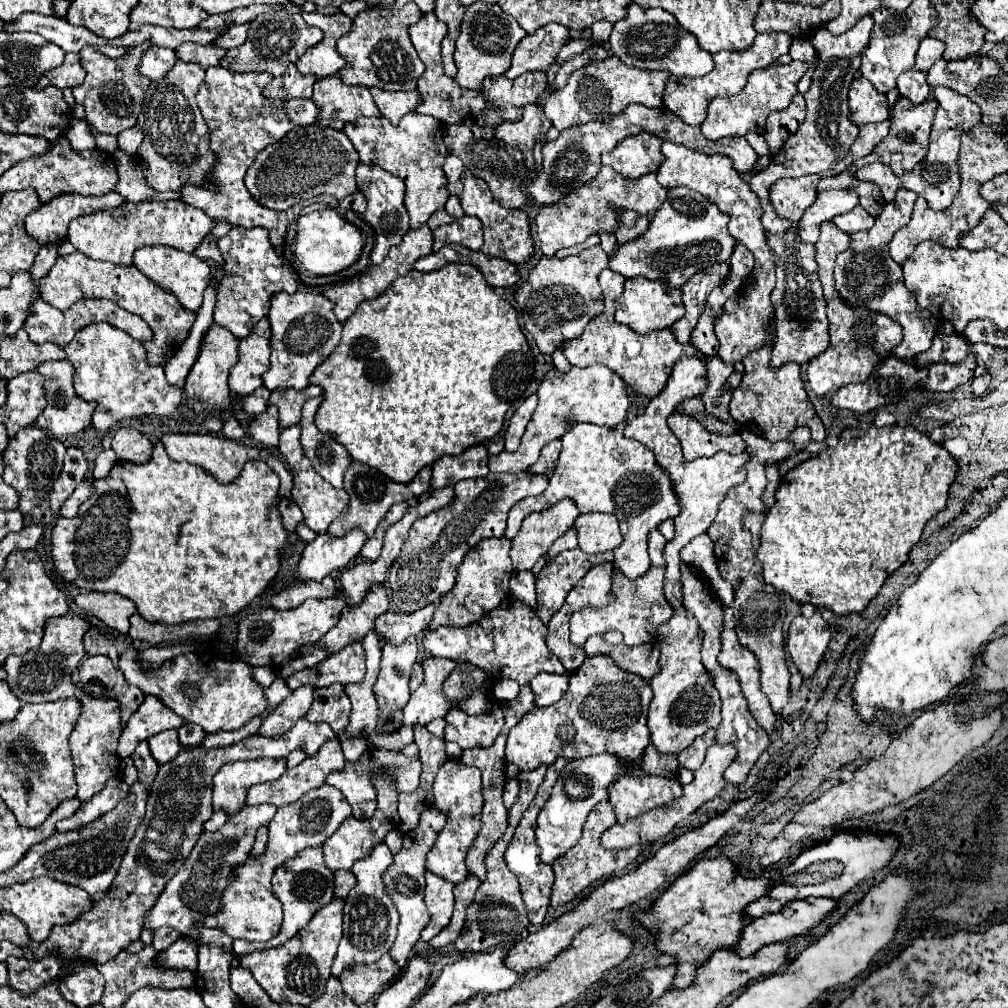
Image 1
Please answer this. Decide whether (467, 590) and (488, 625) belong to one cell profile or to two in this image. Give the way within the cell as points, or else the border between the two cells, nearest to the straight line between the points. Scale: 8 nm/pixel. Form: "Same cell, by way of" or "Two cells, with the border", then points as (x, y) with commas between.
Two cells, with the border (429, 629), (434, 631), (438, 627), (460, 628), (477, 623), (483, 616), (488, 615), (497, 606), (500, 606), (503, 600), (510, 595)

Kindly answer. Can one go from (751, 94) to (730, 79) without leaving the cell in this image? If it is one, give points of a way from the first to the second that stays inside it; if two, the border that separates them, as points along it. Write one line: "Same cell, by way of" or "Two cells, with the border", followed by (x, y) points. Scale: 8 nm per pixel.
Two cells, with the border (700, 127), (706, 120), (708, 105), (713, 98), (729, 97), (738, 94), (747, 85), (749, 74), (753, 70), (774, 65)

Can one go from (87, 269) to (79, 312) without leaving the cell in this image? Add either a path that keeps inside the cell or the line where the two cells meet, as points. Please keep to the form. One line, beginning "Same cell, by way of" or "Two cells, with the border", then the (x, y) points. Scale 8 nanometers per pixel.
Two cells, with the border (42, 298), (46, 303), (59, 310), (67, 310), (75, 302), (89, 298), (107, 299), (118, 304), (121, 308)

